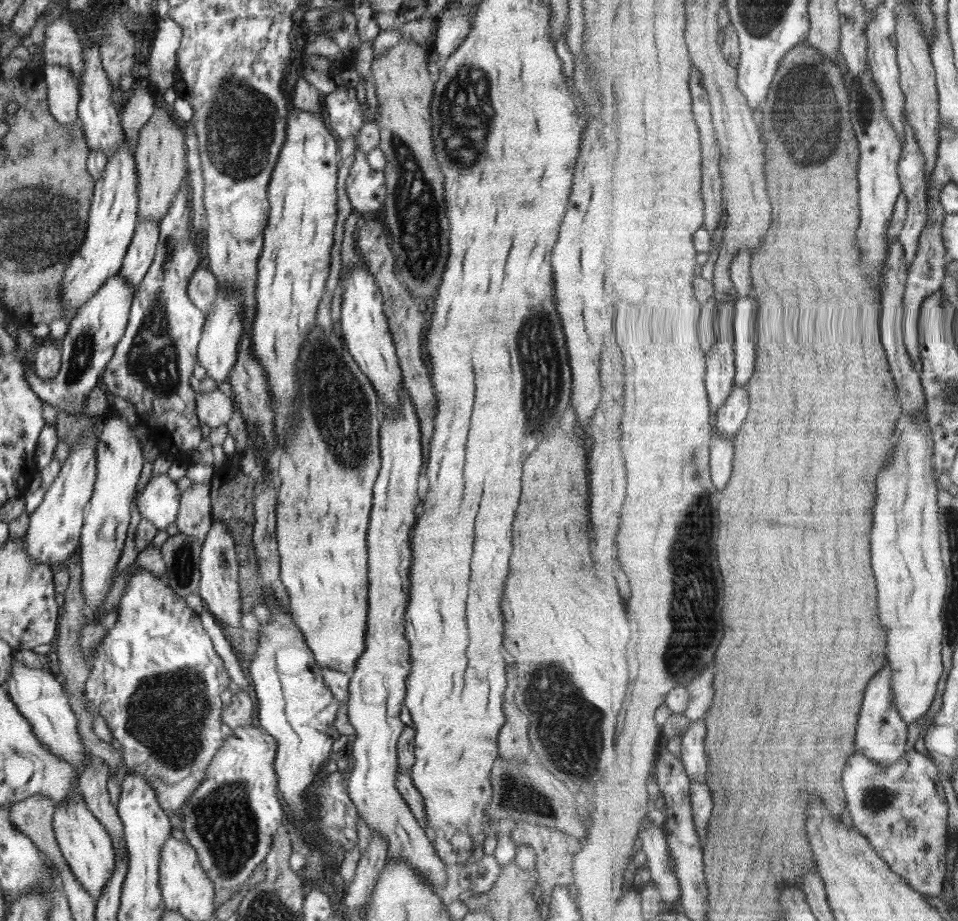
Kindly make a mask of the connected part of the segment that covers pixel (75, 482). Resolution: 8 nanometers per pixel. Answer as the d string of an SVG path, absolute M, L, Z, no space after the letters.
M85 432L82 438L74 444L66 458L65 463L59 470L59 475L54 479L46 492L42 503L30 514L30 523L27 533L23 537L25 540L25 547L27 554L31 558L30 561L37 562L36 564L46 564L46 566L54 566L54 564L67 564L69 558L76 551L81 539L81 530L83 527L85 506L91 499L93 493L93 486L95 485L97 475L97 444L96 434L92 432Z

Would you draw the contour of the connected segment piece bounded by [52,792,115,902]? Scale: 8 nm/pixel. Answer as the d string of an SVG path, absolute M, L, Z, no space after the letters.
M81 792L72 794L66 806L62 804L62 806L55 808L52 827L54 827L59 850L73 875L86 889L86 892L90 893L90 898L94 902L98 902L106 881L112 876L115 869L115 850L106 828L86 808L86 802L84 802Z

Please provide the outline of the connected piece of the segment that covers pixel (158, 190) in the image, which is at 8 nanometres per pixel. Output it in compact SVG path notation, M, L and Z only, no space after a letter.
M158 106L152 116L139 130L135 161L138 177L138 220L154 219L158 224L168 212L169 206L180 188L181 182L187 178L187 146L185 134L178 126L175 116L168 112L168 107Z

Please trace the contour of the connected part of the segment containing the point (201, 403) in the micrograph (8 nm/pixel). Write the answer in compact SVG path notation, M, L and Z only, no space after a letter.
M219 388L196 395L195 413L201 424L212 430L226 426L232 418L232 399Z

